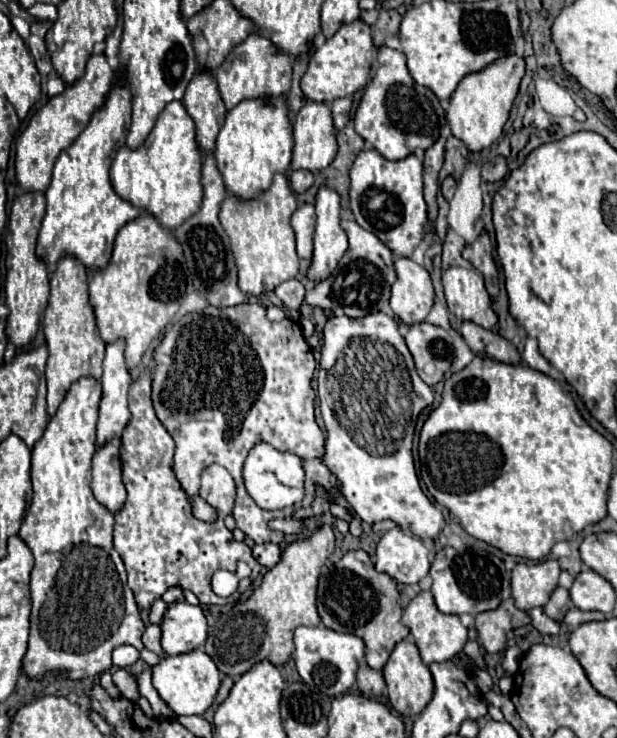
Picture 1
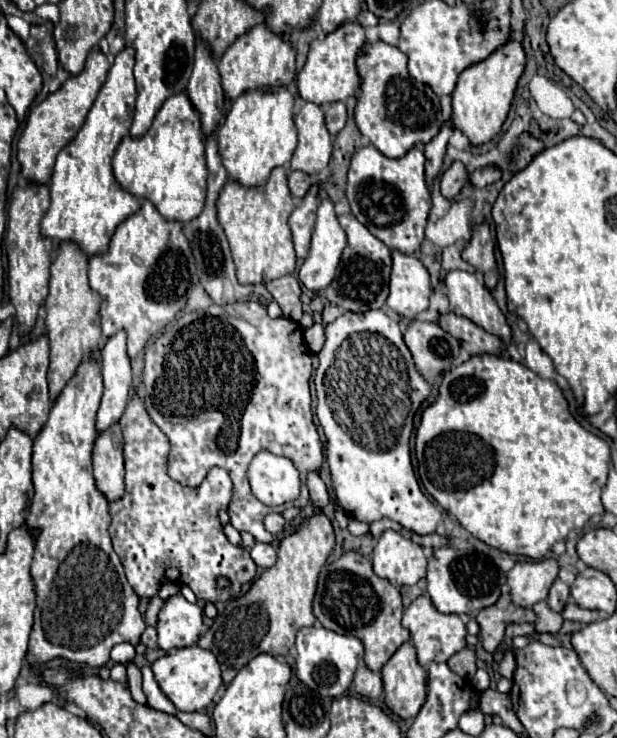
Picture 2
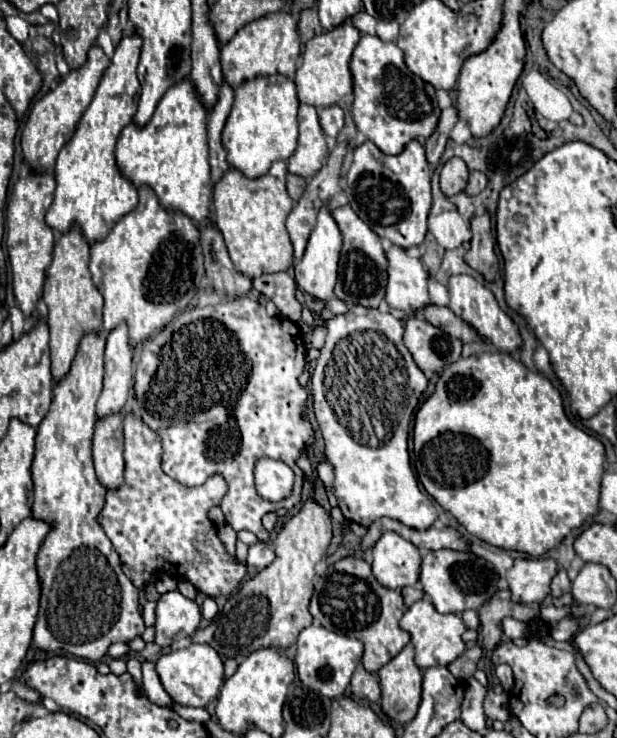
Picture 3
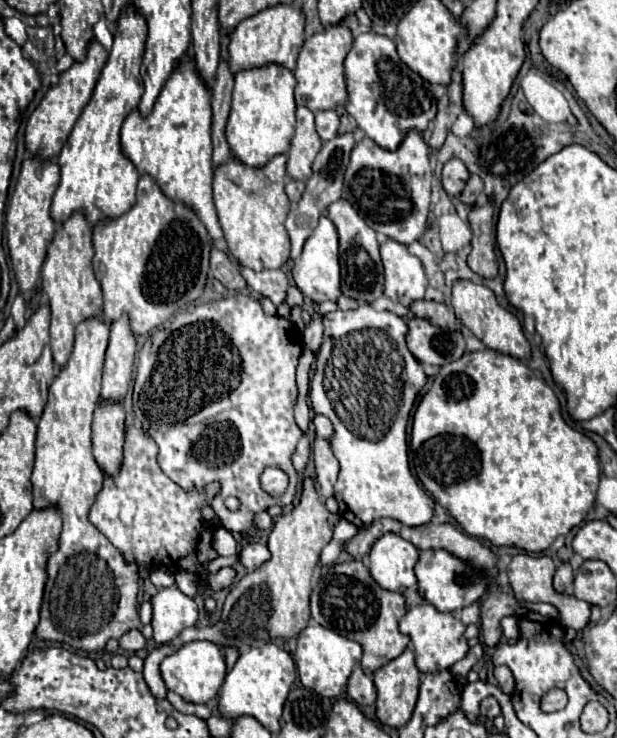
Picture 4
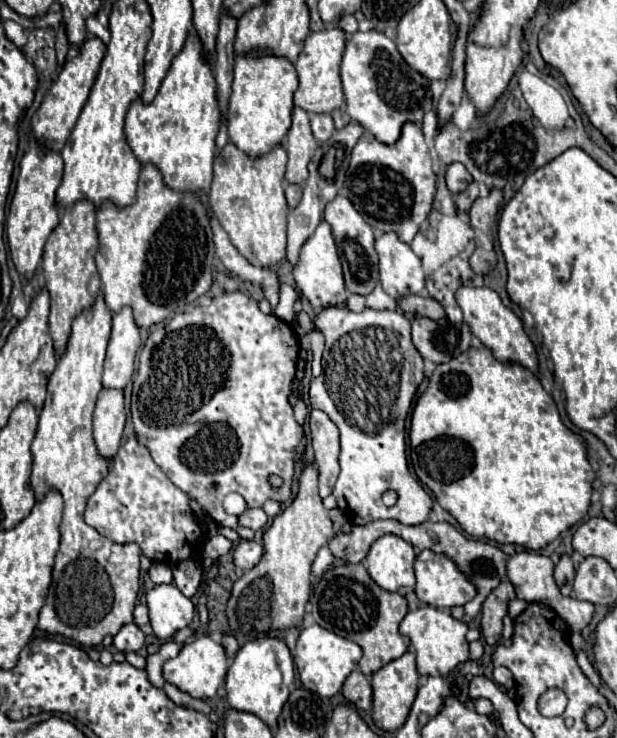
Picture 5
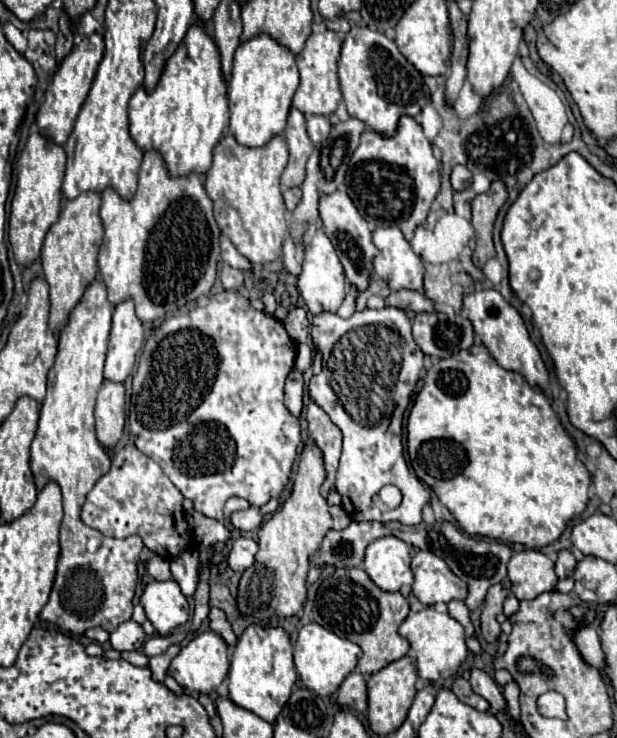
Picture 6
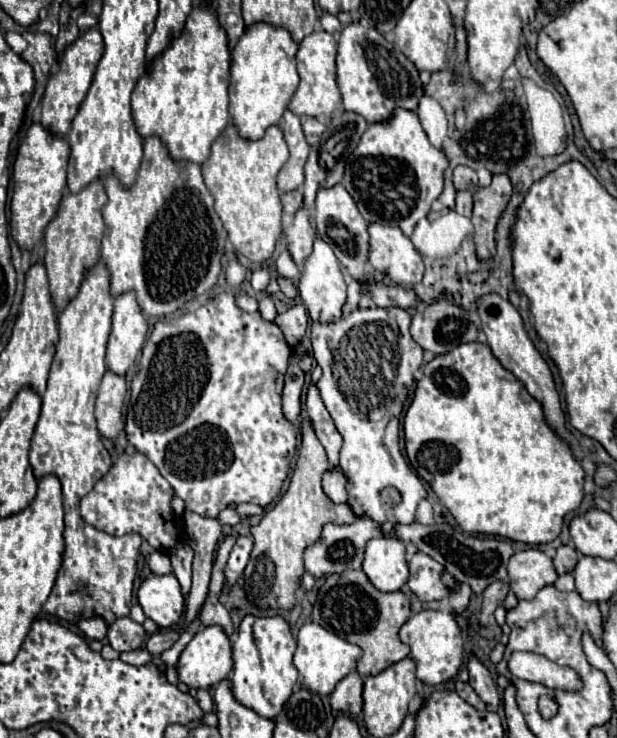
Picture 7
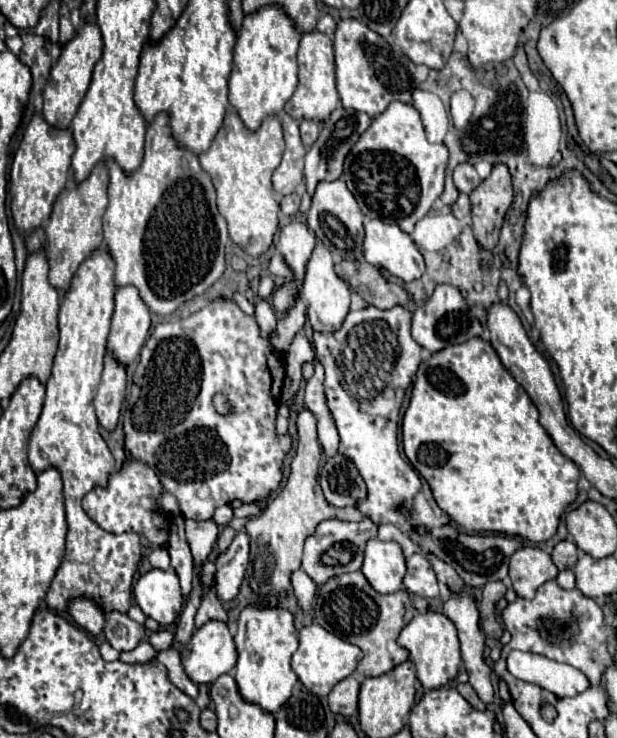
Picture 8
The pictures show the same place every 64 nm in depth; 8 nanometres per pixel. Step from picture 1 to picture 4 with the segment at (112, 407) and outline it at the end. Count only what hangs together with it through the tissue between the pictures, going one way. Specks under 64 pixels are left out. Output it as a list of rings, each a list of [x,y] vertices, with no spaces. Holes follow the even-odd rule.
[[[122,314],[112,322],[110,342],[106,350],[104,362],[104,378],[102,378],[102,398],[114,398],[118,402],[124,400],[126,390],[132,380],[134,358],[136,358],[136,334],[130,328],[128,314]]]

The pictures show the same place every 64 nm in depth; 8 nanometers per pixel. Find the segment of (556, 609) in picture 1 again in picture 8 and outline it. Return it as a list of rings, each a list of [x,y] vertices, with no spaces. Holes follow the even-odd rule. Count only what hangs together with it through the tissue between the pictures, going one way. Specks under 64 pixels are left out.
[[[568,538],[568,540],[562,540],[554,546],[554,552],[552,552],[552,562],[558,566],[558,570],[564,570],[564,568],[574,568],[578,560],[578,546]]]

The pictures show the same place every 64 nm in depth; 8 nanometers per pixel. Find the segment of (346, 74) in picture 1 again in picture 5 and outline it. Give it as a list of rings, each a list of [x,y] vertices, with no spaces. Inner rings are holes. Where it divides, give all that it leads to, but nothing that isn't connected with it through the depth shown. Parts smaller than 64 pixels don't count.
[[[336,26],[324,28],[320,32],[312,32],[306,38],[304,50],[296,60],[296,72],[300,78],[300,86],[294,92],[294,106],[310,112],[310,114],[330,114],[332,110],[344,104],[344,92],[340,82],[340,60],[344,54],[346,38],[344,32]]]

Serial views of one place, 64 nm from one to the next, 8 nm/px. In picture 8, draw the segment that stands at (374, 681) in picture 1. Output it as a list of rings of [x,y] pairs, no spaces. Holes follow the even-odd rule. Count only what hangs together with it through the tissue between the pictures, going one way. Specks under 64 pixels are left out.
[[[354,676],[344,678],[338,682],[332,692],[328,694],[328,706],[334,714],[342,714],[346,718],[358,714],[358,680]]]

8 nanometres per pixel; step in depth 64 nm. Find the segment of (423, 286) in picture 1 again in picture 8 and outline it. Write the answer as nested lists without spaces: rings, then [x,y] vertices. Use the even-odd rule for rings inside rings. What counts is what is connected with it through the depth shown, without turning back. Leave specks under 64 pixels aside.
[[[364,218],[364,260],[374,264],[380,270],[388,270],[390,274],[398,276],[402,282],[410,282],[416,280],[424,274],[424,258],[420,254],[420,250],[416,248],[414,240],[400,230],[400,226],[396,224],[388,224],[384,220],[372,220],[372,218]]]

